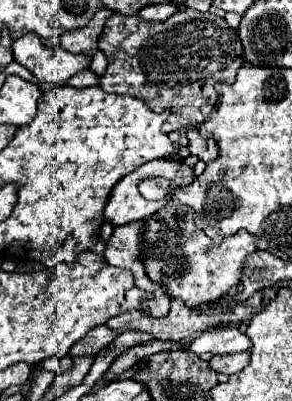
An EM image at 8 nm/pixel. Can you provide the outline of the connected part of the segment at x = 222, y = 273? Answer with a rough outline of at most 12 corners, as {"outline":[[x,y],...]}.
{"outline":[[164,206],[142,234],[146,274],[188,306],[240,282],[246,230],[214,244]]}

